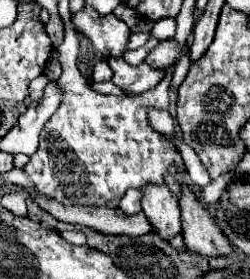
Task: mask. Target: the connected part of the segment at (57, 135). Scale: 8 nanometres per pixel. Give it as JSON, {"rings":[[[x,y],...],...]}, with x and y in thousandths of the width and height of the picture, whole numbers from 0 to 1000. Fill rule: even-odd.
{"rings":[[[276,57],[252,72],[260,143],[228,172],[244,194],[252,265],[228,287],[252,308],[252,358],[228,401],[180,437],[148,545],[92,595],[92,616],[140,674],[244,724],[252,738],[476,738],[476,717],[516,674],[564,674],[588,652],[652,659],[652,631],[684,581],[732,602],[716,545],[588,437],[588,387],[668,394],[676,294],[692,237],[668,244],[660,287],[628,315],[540,351],[468,351],[388,337],[308,244],[316,143],[284,100]]]}

